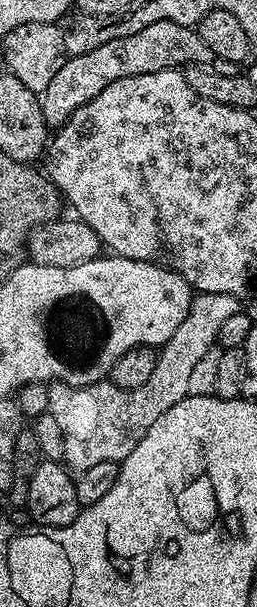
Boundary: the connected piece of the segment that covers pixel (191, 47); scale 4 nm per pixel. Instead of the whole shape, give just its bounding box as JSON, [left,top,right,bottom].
[41,21,241,129]

